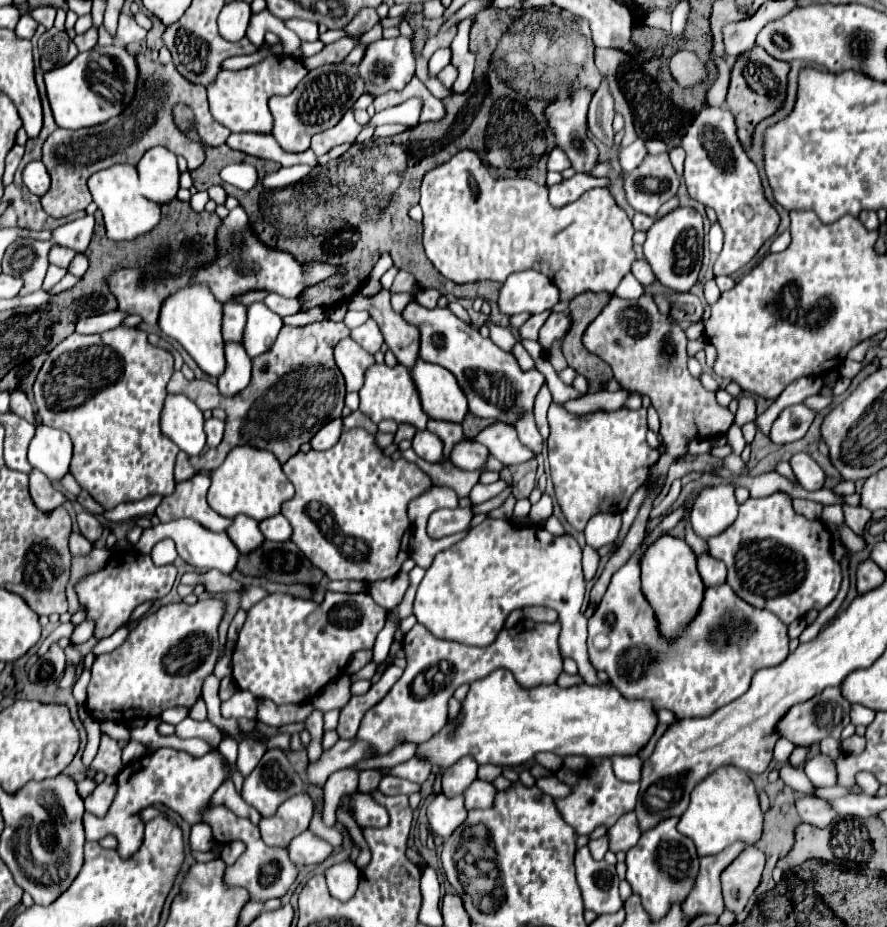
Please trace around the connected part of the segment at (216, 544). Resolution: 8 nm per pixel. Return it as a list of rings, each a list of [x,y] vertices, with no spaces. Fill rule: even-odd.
[[[180,518],[180,520],[172,520],[168,524],[158,524],[158,526],[152,526],[152,528],[146,528],[142,532],[142,538],[140,542],[136,544],[136,548],[142,552],[142,554],[150,554],[150,550],[154,548],[154,544],[158,540],[164,540],[164,538],[172,538],[176,542],[176,548],[178,548],[178,554],[182,560],[186,560],[188,564],[196,566],[196,568],[216,568],[220,570],[222,574],[232,574],[236,570],[236,564],[238,564],[238,558],[240,558],[240,552],[238,548],[234,546],[234,542],[230,542],[230,538],[224,534],[224,532],[212,532],[212,530],[206,530],[202,528],[198,522],[194,522],[192,518]]]

